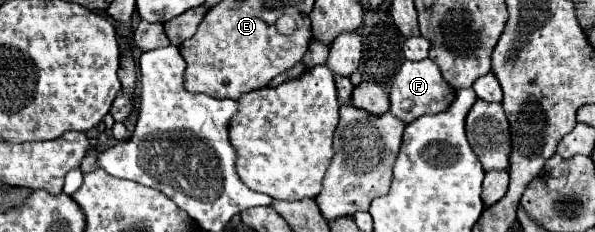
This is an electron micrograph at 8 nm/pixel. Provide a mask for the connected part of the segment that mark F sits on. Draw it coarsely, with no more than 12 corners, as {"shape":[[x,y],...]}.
{"shape":[[431,59],[405,61],[391,85],[403,123],[455,99]]}

